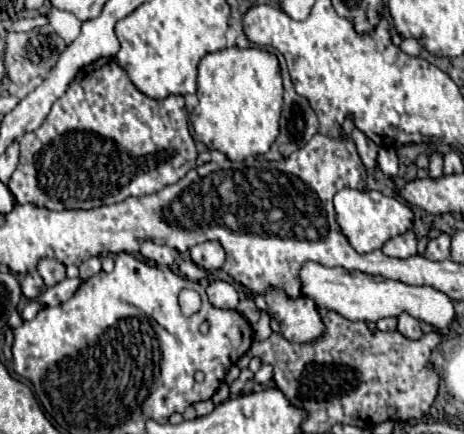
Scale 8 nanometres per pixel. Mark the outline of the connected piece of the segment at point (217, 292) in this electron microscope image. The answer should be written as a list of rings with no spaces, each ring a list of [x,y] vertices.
[[[213,280],[207,286],[207,296],[215,308],[223,308],[223,310],[235,310],[239,304],[235,286],[229,282],[223,282],[223,280]]]

